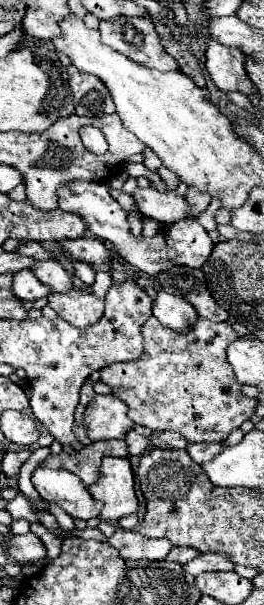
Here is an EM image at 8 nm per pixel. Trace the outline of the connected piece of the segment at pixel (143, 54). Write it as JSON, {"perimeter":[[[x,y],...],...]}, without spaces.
{"perimeter":[[[122,17],[122,21],[102,21],[98,31],[106,45],[140,65],[158,71],[180,71],[174,57],[160,47],[152,21]]]}

